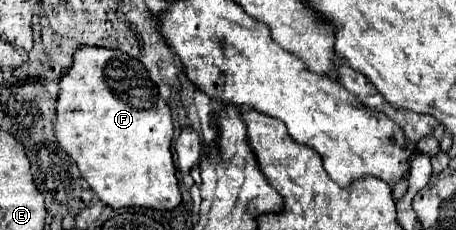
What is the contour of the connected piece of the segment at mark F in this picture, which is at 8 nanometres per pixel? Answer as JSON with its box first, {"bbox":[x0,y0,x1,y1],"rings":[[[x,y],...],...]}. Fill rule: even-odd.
{"bbox":[56,47,182,211],"rings":[[[90,47],[76,49],[72,67],[60,79],[60,95],[56,107],[56,141],[62,151],[78,165],[82,177],[88,181],[92,193],[108,207],[150,207],[160,211],[174,209],[182,197],[172,159],[172,117],[168,105],[160,99],[158,87],[148,77],[140,61],[120,49]]]}

